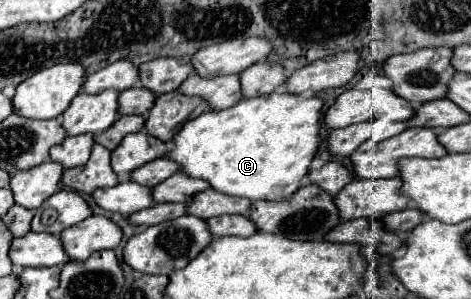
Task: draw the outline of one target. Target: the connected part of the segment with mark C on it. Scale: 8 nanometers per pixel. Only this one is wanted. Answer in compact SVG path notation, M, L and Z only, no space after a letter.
M271 92L267 96L259 96L259 98L247 98L247 100L239 100L235 106L229 106L225 110L209 110L201 116L197 116L195 120L187 122L173 138L175 146L171 150L167 150L165 158L171 160L171 162L177 162L179 164L179 172L181 174L187 174L191 178L201 178L205 182L209 182L209 186L221 194L227 194L227 196L239 196L239 198L249 198L251 202L255 200L287 200L291 198L291 194L301 186L301 180L307 176L307 168L317 152L317 146L319 146L319 120L321 120L321 108L323 108L323 100L317 98L317 96L309 96L309 98L301 98L301 96L295 96L295 94L285 94L285 92Z

